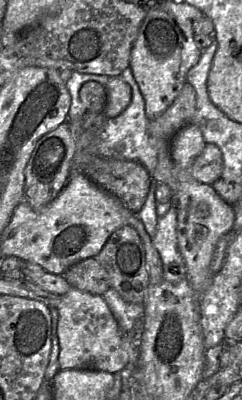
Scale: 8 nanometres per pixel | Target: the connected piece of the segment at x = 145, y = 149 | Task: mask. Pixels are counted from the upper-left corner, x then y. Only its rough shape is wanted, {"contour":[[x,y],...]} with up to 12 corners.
{"contour":[[131,67],[119,78],[131,87],[131,103],[106,119],[89,147],[101,157],[139,162],[153,177],[157,152],[150,121]]}

